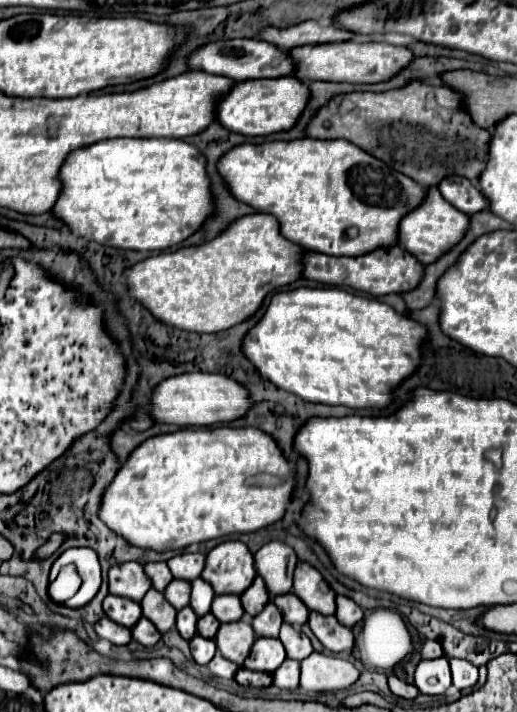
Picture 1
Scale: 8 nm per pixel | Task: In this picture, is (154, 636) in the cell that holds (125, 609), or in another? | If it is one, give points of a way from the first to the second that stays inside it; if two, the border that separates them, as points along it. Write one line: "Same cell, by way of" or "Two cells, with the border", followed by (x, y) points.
Two cells, with the border (131, 630), (137, 624), (137, 621), (141, 620), (142, 616)

